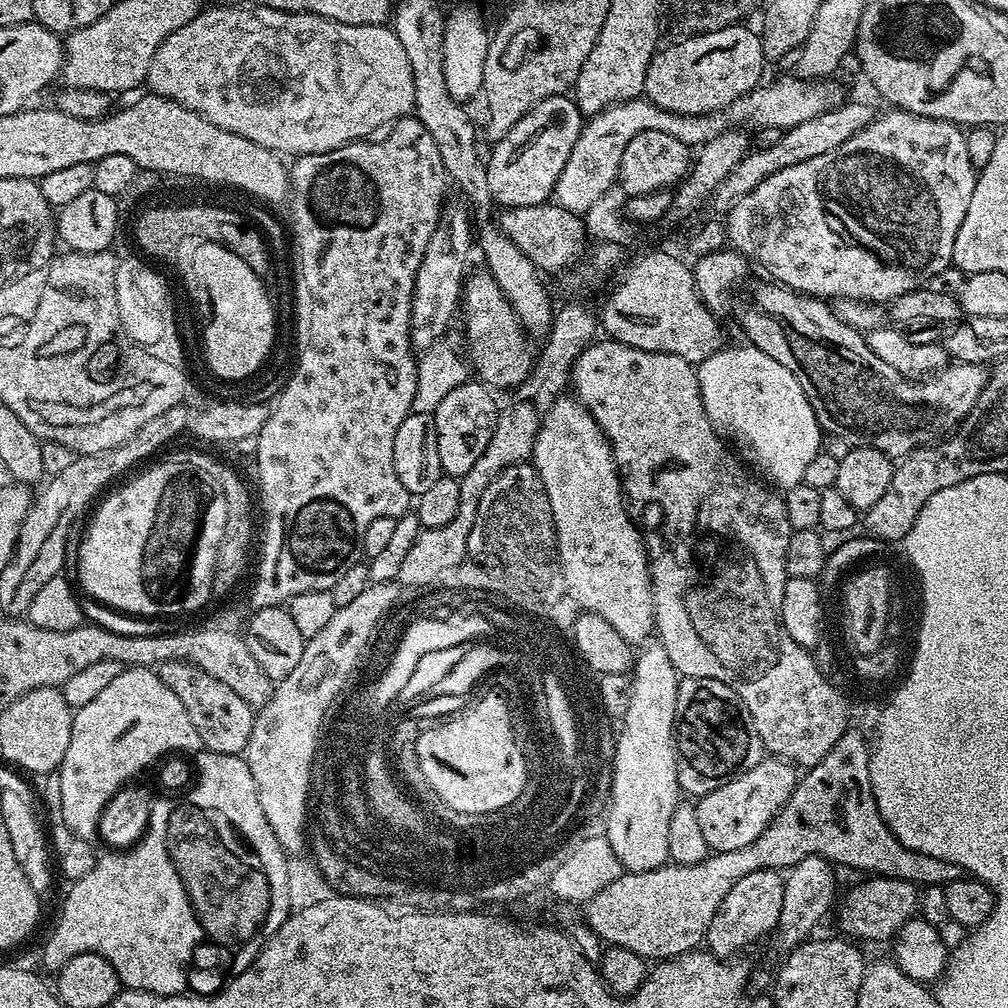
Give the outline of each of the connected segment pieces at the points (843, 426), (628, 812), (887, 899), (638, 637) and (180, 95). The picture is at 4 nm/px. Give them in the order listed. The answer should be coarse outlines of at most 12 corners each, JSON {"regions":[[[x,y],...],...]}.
{"regions":[[[764,280],[747,343],[827,435],[907,458],[959,429],[990,375],[908,379],[827,299]],[[639,649],[606,838],[621,869],[669,863],[678,673]],[[873,875],[839,901],[840,928],[891,941],[917,915],[917,885]],[[575,395],[530,460],[583,611],[654,632],[652,575],[612,447]],[[205,7],[146,88],[295,158],[415,109],[398,34]]]}

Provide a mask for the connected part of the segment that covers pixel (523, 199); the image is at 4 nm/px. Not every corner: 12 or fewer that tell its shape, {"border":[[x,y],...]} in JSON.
{"border":[[571,95],[534,106],[487,153],[501,209],[549,203],[578,142]]}

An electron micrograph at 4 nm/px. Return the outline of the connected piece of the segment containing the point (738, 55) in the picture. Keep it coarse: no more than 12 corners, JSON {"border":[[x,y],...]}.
{"border":[[737,22],[661,47],[643,95],[705,116],[761,83],[759,35]]}

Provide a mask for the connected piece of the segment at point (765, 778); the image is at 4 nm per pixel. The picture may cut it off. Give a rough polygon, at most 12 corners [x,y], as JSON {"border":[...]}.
{"border":[[765,758],[695,801],[709,849],[750,846],[797,779]]}

